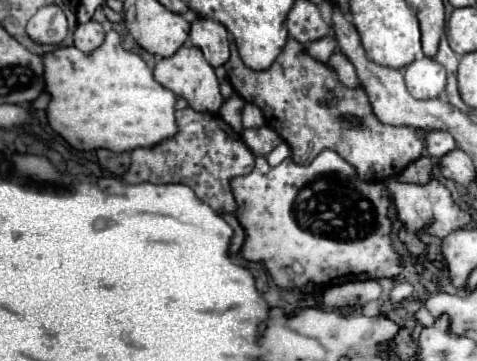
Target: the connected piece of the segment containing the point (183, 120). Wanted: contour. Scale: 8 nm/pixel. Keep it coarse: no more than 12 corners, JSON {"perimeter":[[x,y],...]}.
{"perimeter":[[176,110],[178,132],[136,148],[124,182],[186,184],[218,214],[254,154],[218,114]]}

